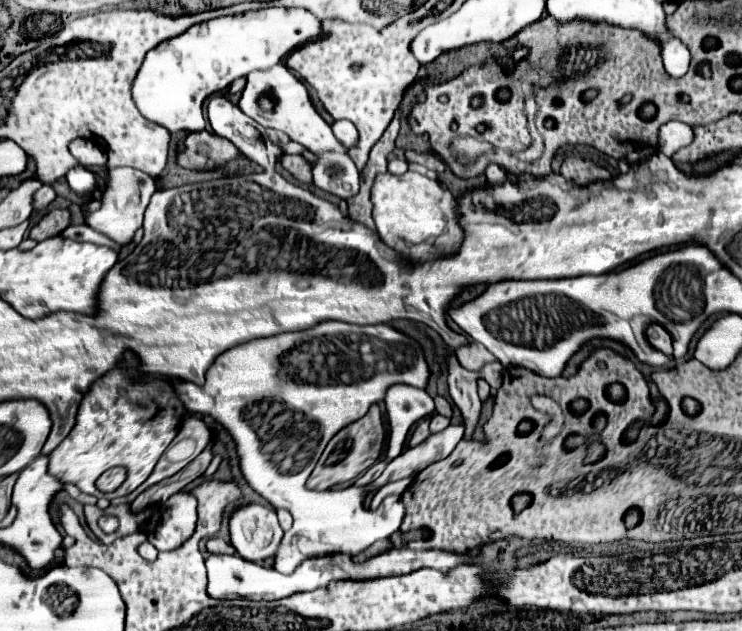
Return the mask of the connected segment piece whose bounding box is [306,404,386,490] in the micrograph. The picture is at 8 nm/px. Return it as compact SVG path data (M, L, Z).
M372 404L366 416L358 418L356 422L344 426L338 434L334 434L334 438L328 442L326 450L322 452L314 472L310 474L306 486L312 490L328 490L328 488L334 488L338 484L352 482L354 478L358 478L362 472L366 472L380 458L384 438L386 438L386 430L384 430L380 406Z

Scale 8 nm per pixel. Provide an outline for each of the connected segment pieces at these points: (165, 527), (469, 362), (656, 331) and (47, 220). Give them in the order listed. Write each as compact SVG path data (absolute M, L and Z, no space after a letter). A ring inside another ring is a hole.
M178 492L168 498L163 505L161 522L154 534L148 535L158 550L176 550L180 548L196 528L196 498L190 492Z
M472 341L470 345L464 345L456 350L456 357L467 370L481 370L489 362L498 360L481 344Z
M650 324L646 328L646 336L654 348L658 348L664 354L672 354L672 338L660 324Z
M50 210L32 230L30 238L32 240L46 240L48 236L60 234L66 226L70 224L70 212L68 210Z

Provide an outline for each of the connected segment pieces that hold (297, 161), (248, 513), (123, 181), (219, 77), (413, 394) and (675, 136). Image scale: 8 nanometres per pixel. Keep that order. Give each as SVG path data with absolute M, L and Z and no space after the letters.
M282 154L282 166L302 184L312 184L312 164L302 154Z
M262 504L240 506L230 518L232 546L250 562L272 558L278 550L282 534L276 510Z
M134 168L108 170L108 184L102 196L102 206L96 212L84 210L84 220L96 232L102 232L108 238L112 238L116 244L126 246L132 242L136 230L142 226L144 210L154 192L156 192L156 180L142 170L134 170Z
M304 8L250 10L194 24L184 34L160 42L156 50L146 54L132 82L132 98L144 118L166 126L170 132L198 132L206 126L202 102L210 94L232 84L236 76L272 68L286 52L318 38L320 32L318 18Z
M394 384L386 390L384 404L390 426L386 460L390 462L402 452L410 426L434 412L434 400L424 388L416 388L410 384Z
M672 120L668 124L664 124L660 128L660 134L658 134L658 148L660 152L664 152L666 156L672 156L674 152L678 152L680 148L688 146L690 142L694 140L694 132L688 124L684 122L678 122L678 120Z

